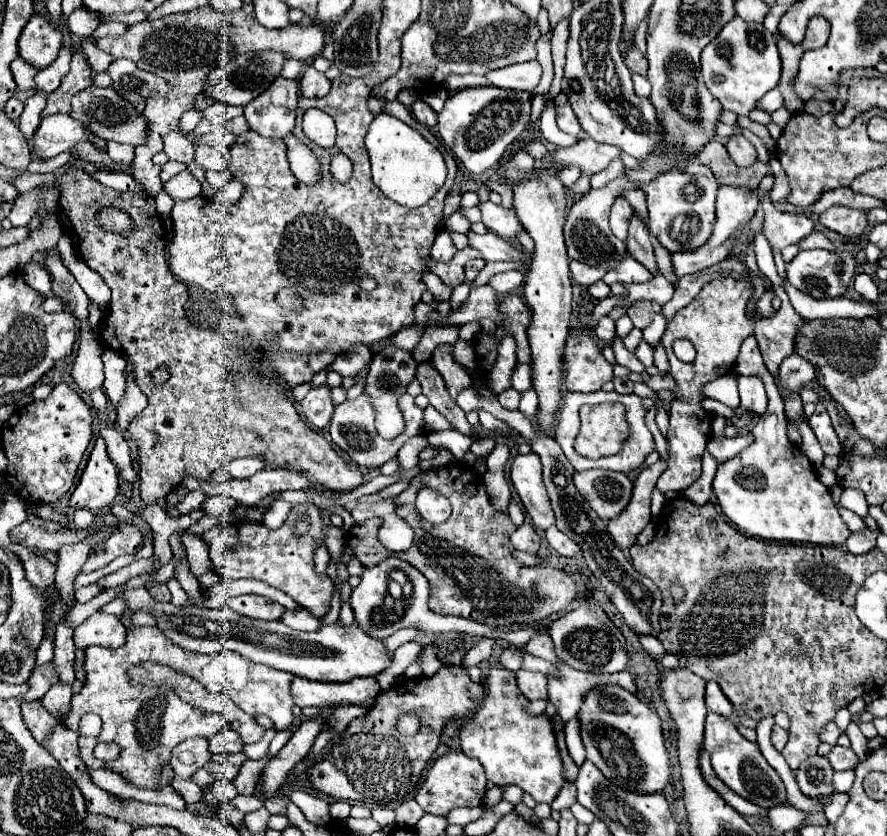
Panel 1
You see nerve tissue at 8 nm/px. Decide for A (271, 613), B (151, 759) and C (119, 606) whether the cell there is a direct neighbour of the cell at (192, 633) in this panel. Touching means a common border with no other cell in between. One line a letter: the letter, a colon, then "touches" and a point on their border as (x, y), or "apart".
A: touches (252, 617)
B: touches (222, 651)
C: touches (125, 600)

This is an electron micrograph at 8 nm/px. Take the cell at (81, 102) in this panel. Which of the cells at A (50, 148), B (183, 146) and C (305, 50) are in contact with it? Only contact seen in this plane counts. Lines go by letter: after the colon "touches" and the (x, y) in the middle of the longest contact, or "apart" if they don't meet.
A: touches (79, 122)
B: apart
C: touches (146, 130)

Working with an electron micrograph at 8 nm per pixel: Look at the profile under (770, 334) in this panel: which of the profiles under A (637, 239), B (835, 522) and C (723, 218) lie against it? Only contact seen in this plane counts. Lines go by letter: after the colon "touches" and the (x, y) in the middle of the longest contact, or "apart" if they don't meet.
A: apart
B: touches (763, 359)
C: apart

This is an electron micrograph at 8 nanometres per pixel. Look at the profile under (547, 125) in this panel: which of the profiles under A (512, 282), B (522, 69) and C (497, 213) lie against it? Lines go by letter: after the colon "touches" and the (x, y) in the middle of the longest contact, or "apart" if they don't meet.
A: apart
B: apart
C: apart

